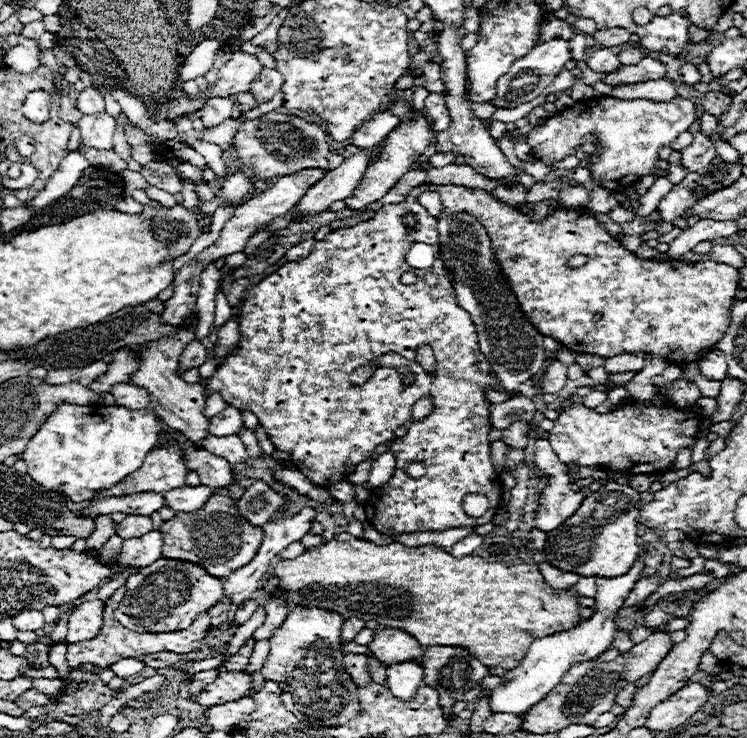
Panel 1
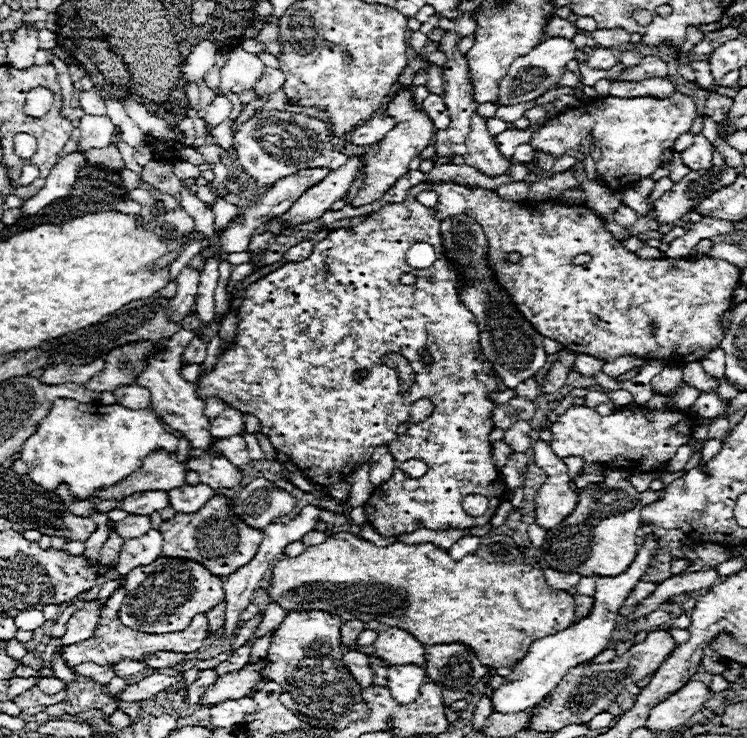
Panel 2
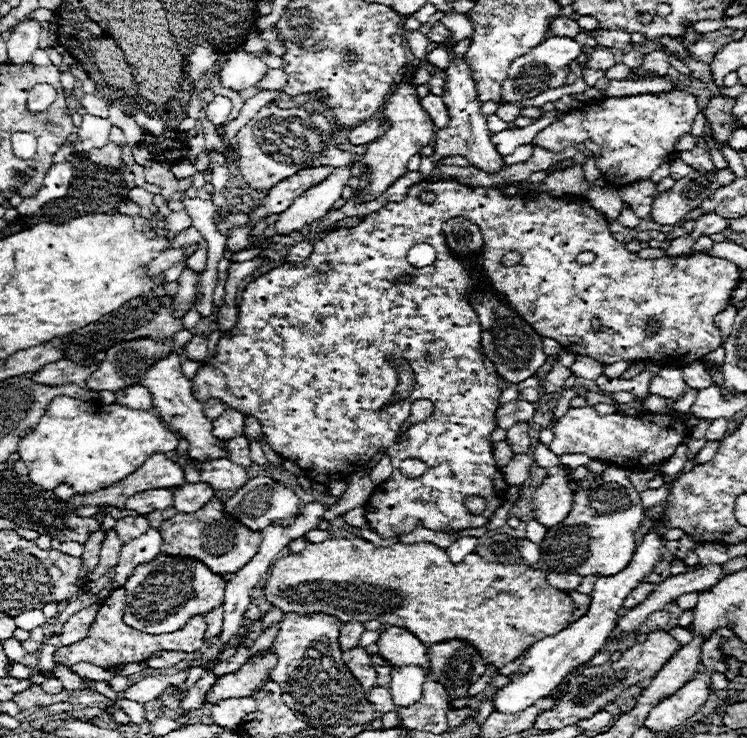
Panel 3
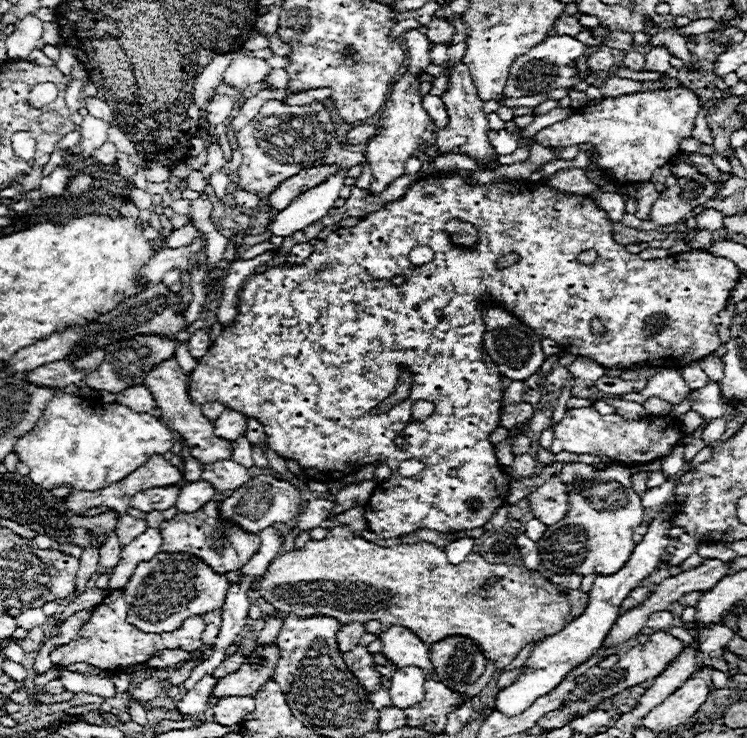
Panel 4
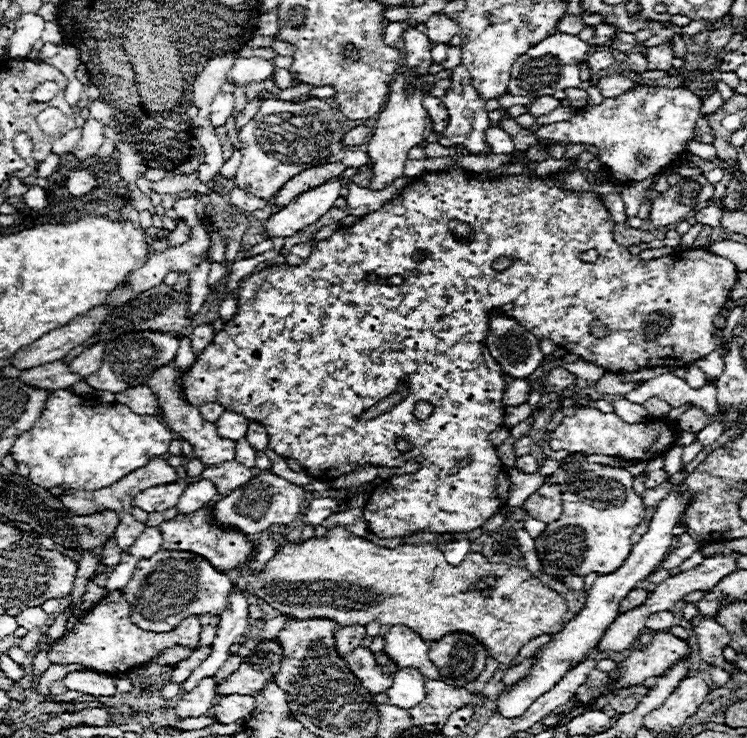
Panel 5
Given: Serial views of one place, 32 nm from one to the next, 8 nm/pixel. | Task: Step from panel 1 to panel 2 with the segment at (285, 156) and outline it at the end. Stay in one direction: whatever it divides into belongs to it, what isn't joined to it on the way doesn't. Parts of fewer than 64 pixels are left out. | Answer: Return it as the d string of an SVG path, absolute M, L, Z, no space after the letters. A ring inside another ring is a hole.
M276 108L268 112L258 112L246 124L242 124L242 128L234 136L234 142L238 162L244 174L248 174L252 182L264 188L270 188L276 180L296 174L302 168L316 168L316 166L338 168L350 160L350 156L334 148L330 122L306 116L302 112L282 112Z

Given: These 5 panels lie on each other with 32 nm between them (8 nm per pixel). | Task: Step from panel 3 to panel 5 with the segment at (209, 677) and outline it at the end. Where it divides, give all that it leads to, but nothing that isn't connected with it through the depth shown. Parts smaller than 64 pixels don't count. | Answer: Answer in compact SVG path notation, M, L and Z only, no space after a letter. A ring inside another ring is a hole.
M206 678L198 684L198 688L190 694L186 694L182 700L176 704L176 714L178 718L196 718L208 714L208 710L216 704L216 684L212 678Z

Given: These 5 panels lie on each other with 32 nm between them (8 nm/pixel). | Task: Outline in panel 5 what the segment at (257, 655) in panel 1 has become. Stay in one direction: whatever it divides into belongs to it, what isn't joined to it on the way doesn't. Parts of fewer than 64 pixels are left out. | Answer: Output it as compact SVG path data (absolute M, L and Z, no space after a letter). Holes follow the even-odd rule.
M279 615L272 619L266 619L264 628L261 631L261 640L272 640L276 638L278 632L284 628L288 617L285 615Z

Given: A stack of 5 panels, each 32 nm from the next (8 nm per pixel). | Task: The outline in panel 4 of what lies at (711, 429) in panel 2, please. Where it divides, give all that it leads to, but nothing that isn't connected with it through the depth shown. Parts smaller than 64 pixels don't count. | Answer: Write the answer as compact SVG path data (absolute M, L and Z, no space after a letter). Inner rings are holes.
M724 418L710 420L710 422L708 422L708 426L706 426L706 428L704 428L704 432L702 432L702 442L708 446L708 444L712 444L712 442L720 440L720 436L724 434L724 430L726 430L726 420L724 420Z

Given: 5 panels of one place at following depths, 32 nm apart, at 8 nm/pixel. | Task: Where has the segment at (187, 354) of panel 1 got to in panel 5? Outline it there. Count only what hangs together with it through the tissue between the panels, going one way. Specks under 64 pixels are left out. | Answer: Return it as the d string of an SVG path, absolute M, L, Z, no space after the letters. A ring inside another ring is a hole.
M202 324L202 326L196 326L190 334L190 342L192 342L192 350L194 354L202 352L214 338L214 326L212 324Z

